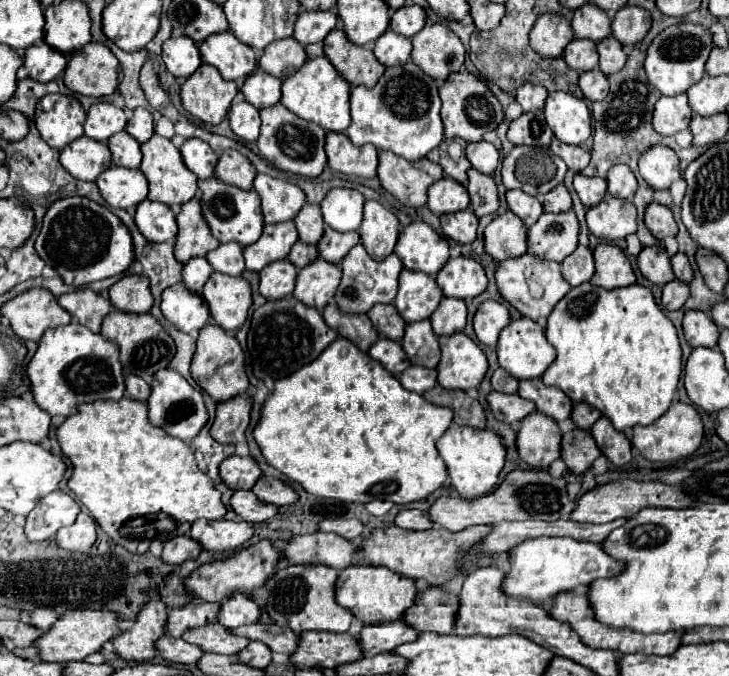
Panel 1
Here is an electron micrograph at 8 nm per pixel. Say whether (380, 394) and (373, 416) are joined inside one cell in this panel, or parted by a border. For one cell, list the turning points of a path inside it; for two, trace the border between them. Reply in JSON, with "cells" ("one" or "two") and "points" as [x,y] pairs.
{"cells":"one","points":[[374,403]]}

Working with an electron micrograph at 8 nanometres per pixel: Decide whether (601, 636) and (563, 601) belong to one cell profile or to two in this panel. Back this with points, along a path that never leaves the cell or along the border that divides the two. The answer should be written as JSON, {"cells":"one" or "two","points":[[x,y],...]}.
{"cells":"one","points":[[561,610]]}

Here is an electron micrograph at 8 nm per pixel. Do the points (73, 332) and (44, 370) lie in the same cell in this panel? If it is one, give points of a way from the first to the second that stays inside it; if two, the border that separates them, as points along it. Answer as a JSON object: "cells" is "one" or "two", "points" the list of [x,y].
{"cells":"one","points":[[58,351]]}

